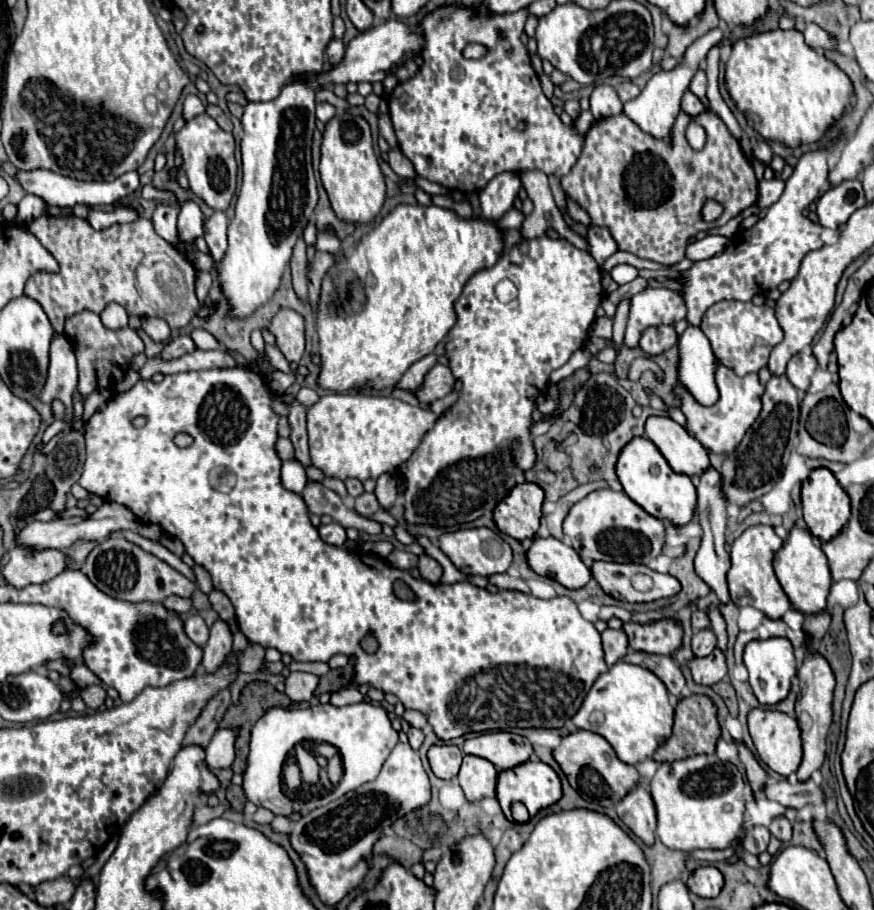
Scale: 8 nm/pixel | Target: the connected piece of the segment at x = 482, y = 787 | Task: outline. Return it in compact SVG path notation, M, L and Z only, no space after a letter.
M468 754L464 756L458 772L458 782L470 802L486 796L494 796L496 778L498 778L498 770L494 768L492 762L480 756L468 756Z

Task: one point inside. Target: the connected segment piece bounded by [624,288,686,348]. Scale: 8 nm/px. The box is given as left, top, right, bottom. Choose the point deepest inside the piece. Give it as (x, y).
(653, 306)

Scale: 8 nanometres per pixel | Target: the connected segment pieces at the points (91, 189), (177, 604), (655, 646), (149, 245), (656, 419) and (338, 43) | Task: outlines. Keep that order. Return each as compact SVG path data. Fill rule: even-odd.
M36 168L32 172L24 172L18 170L16 172L16 180L18 184L24 188L24 192L28 194L36 194L40 198L44 198L48 204L56 204L56 206L74 206L74 204L86 204L86 206L112 206L116 202L120 202L122 198L130 196L138 186L138 172L126 172L120 178L116 178L114 182L82 182L82 180L74 180L68 176L60 176L56 172L48 172L42 168Z
M168 596L164 600L164 606L168 610L174 610L178 614L184 614L188 610L192 610L192 598L182 598L182 596Z
M662 618L652 624L628 622L624 624L630 646L640 652L650 654L672 654L682 648L682 624L672 618Z
M74 214L72 216L40 216L40 218L32 220L32 224L28 224L28 230L56 258L56 262L60 264L60 272L32 274L26 282L24 294L28 298L36 300L44 308L54 332L58 332L58 334L62 334L64 320L68 316L84 312L84 310L100 314L106 308L106 304L110 304L110 302L122 304L128 314L156 316L156 310L152 310L148 304L144 304L144 300L140 298L140 294L134 286L136 266L138 266L136 260L142 260L144 254L148 254L148 252L168 254L176 262L176 266L184 272L184 278L186 278L186 286L188 286L186 306L182 310L178 310L176 314L164 314L164 320L170 324L170 328L186 326L190 322L190 318L194 316L196 308L200 306L200 302L194 294L194 280L196 280L194 266L172 244L168 244L164 238L160 238L154 232L154 224L148 218L138 218L134 222L112 224L110 228L94 230L88 220L76 218Z
M650 416L644 428L674 472L698 476L710 466L706 448L670 416Z
M332 38L326 48L326 56L328 56L330 64L338 64L344 56L344 42L340 38Z

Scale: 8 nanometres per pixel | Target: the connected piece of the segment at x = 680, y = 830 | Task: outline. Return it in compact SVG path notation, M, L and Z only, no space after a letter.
M700 754L676 762L660 764L652 778L650 794L656 806L658 838L672 850L690 852L696 848L726 850L738 838L744 822L744 802L740 798L744 778L740 770L716 758L716 754Z

